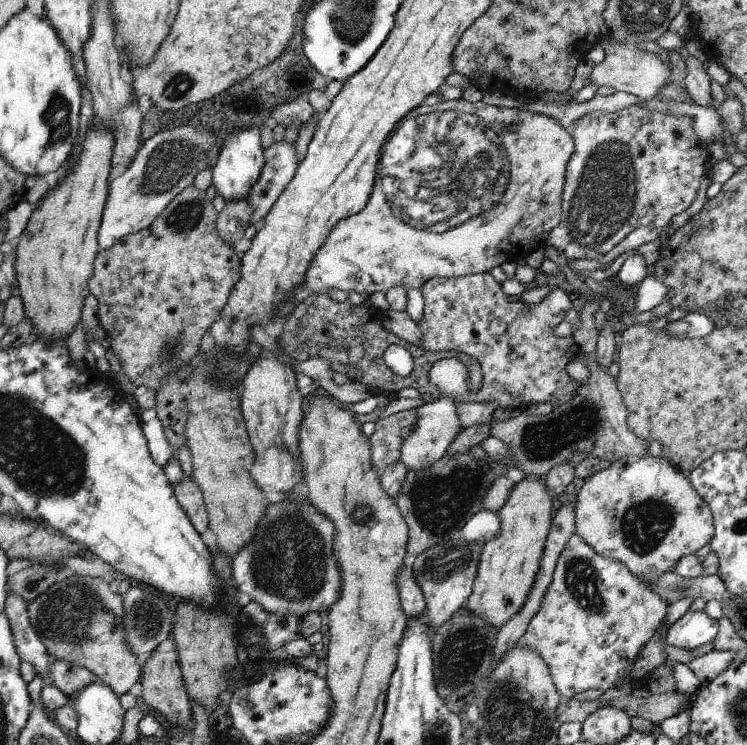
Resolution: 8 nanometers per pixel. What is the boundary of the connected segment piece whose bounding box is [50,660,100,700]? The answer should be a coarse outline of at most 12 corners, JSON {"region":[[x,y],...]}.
{"region":[[53,660],[50,680],[74,698],[96,674],[75,664]]}

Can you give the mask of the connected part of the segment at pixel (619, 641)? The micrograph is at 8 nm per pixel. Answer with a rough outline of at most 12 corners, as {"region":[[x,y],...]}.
{"region":[[572,534],[520,646],[562,698],[630,680],[668,605]]}

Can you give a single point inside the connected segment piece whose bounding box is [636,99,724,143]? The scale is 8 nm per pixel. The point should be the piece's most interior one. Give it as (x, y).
(707, 124)

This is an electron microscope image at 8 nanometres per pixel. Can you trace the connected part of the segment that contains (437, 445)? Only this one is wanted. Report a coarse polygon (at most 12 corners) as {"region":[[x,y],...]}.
{"region":[[452,396],[416,409],[404,440],[407,470],[424,470],[461,432]]}

